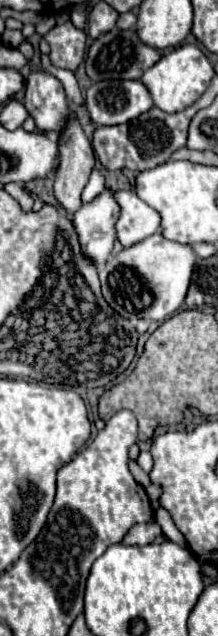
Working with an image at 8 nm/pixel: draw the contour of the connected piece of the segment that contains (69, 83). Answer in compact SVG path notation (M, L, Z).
M41 55L41 63L47 72L53 74L63 82L63 88L67 98L69 98L71 102L75 102L75 104L81 106L81 104L83 104L83 94L79 92L79 86L77 86L74 72L53 66L48 55Z

